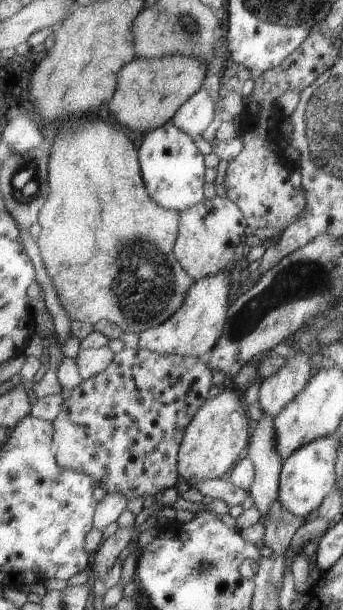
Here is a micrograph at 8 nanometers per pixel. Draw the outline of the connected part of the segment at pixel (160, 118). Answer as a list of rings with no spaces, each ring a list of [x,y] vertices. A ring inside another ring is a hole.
[[[174,55],[163,59],[137,59],[130,61],[119,72],[115,95],[108,102],[109,113],[117,123],[140,135],[167,125],[184,103],[205,85],[207,63],[187,55]]]

